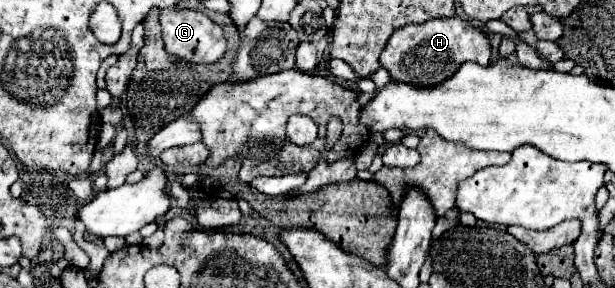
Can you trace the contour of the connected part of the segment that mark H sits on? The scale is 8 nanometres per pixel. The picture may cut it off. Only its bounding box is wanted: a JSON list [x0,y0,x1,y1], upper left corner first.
[381,16,491,88]

